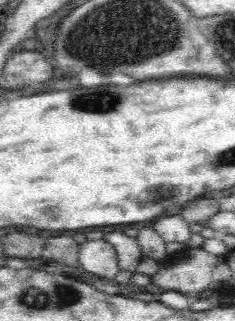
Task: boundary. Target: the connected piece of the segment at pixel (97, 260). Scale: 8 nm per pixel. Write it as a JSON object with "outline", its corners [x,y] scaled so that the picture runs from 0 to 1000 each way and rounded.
{"outline":[[[426,738],[366,751],[336,776],[336,826],[417,863],[485,863],[511,844],[494,779]]]}

